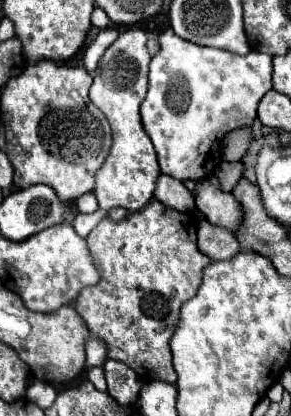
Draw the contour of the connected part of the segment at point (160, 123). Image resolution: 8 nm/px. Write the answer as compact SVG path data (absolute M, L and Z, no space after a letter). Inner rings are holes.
M171 29L159 37L159 53L149 64L149 91L141 103L141 119L147 135L151 135L159 167L163 173L187 181L203 179L211 175L221 163L219 141L233 129L247 127L257 117L257 105L267 91L271 91L271 55L263 51L251 51L247 55L235 55L223 49L201 47L177 37Z

